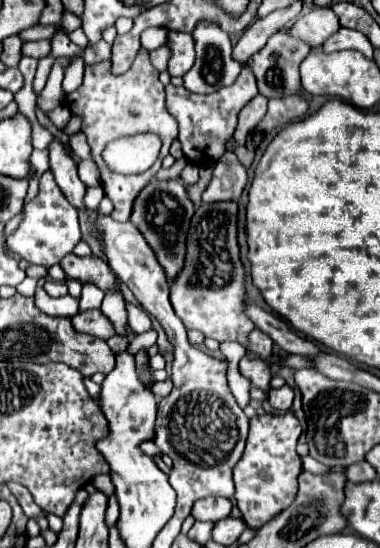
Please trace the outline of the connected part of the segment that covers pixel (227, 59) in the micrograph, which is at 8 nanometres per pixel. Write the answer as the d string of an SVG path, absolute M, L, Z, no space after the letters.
M199 20L197 26L191 32L193 40L195 40L195 64L193 68L183 76L183 88L187 88L193 94L211 94L213 90L219 90L223 86L229 86L235 80L235 74L239 74L239 70L243 66L239 66L239 62L235 62L231 58L231 38L227 32L223 32L219 28L217 22L207 22L207 20Z

